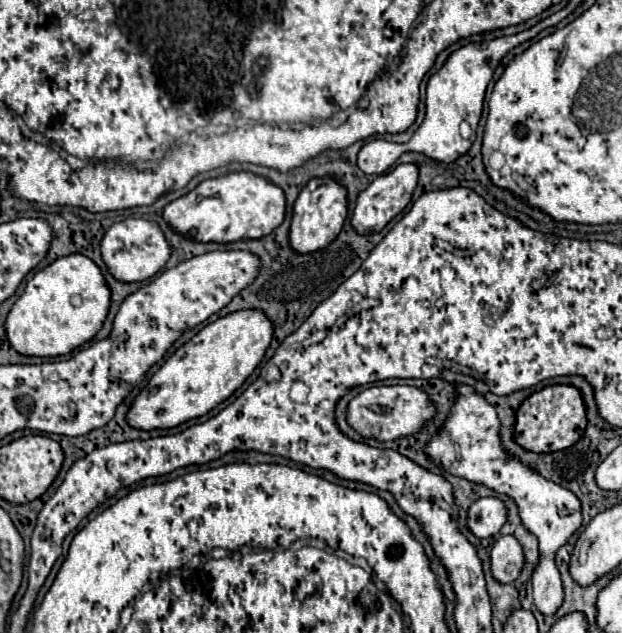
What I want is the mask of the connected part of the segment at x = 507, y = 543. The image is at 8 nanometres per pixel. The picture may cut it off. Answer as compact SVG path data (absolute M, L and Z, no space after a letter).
M502 536L492 548L492 574L498 582L514 582L524 566L524 550L514 536Z

